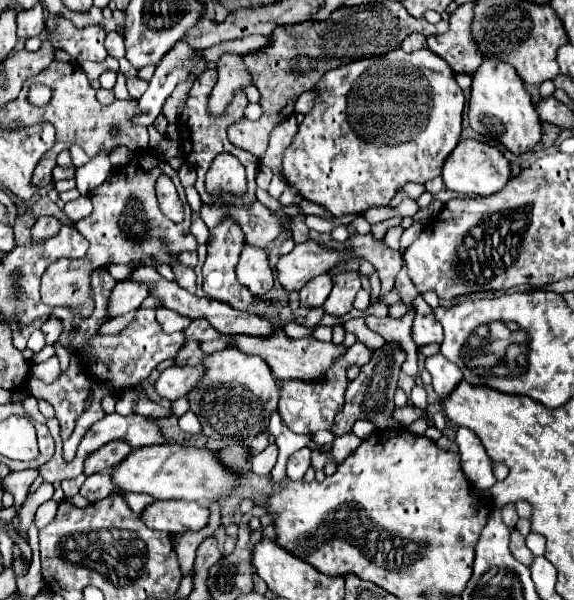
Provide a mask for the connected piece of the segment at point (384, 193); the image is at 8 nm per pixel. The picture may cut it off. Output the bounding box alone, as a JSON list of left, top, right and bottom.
[283,48,465,216]

